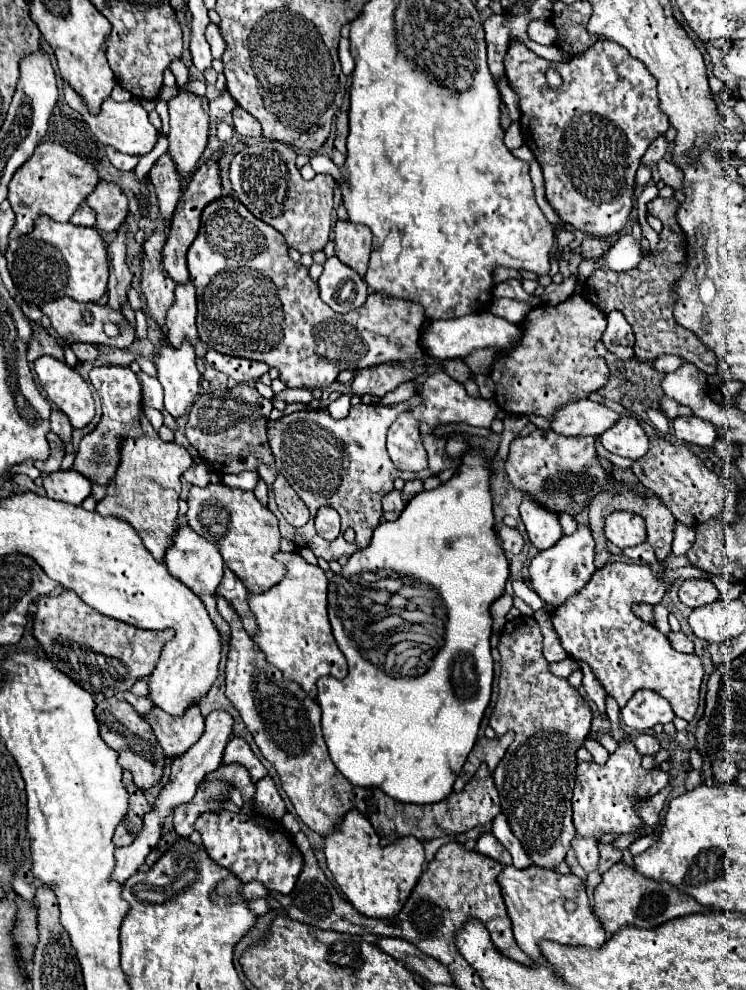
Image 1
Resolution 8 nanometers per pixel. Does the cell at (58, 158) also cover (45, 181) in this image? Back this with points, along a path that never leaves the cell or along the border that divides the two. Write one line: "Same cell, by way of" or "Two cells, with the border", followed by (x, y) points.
Same cell, by way of (46, 182)

